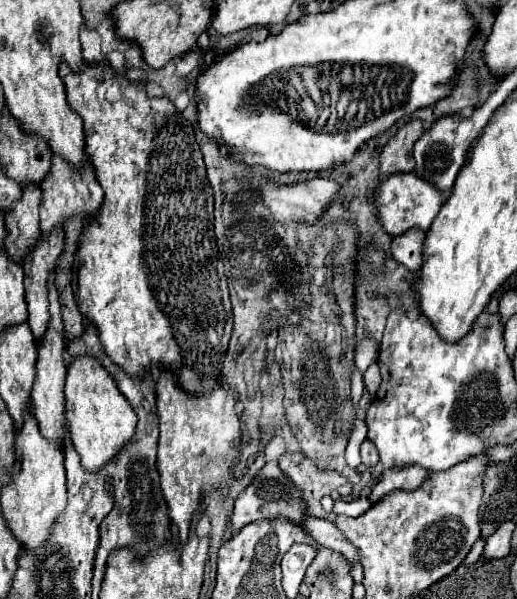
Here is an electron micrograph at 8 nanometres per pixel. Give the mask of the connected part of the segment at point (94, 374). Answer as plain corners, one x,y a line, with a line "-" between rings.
77,357
67,367
65,397
69,435
75,451
81,455
81,467
89,473
101,471
133,439
137,417
127,399
117,391
115,381
103,371
101,363
91,357

